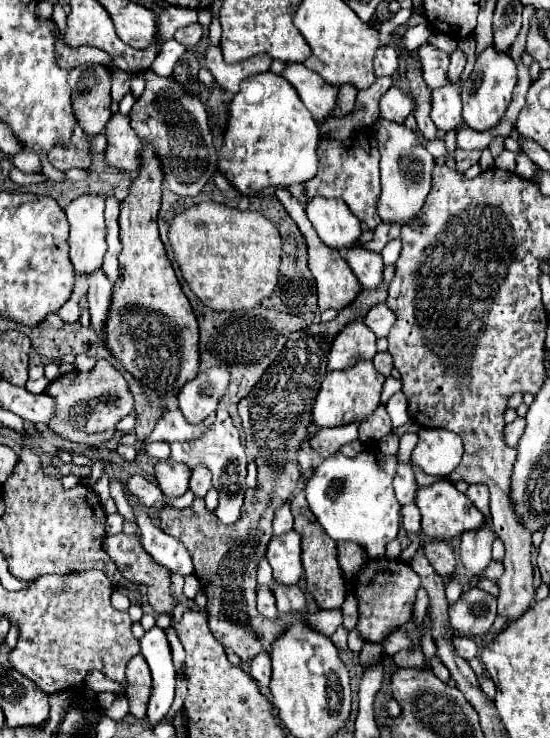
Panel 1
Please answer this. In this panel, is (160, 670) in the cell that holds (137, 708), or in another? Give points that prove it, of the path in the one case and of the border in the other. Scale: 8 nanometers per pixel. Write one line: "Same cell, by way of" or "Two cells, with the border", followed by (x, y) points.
Two cells, with the border (141, 653), (145, 657), (145, 660), (149, 665), (152, 676), (152, 694), (148, 703), (148, 708), (146, 709), (147, 718)

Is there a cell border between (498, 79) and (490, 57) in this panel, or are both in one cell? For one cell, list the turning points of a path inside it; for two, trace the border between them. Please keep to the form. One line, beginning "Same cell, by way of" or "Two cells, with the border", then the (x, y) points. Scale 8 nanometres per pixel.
Same cell, by way of (497, 68)

